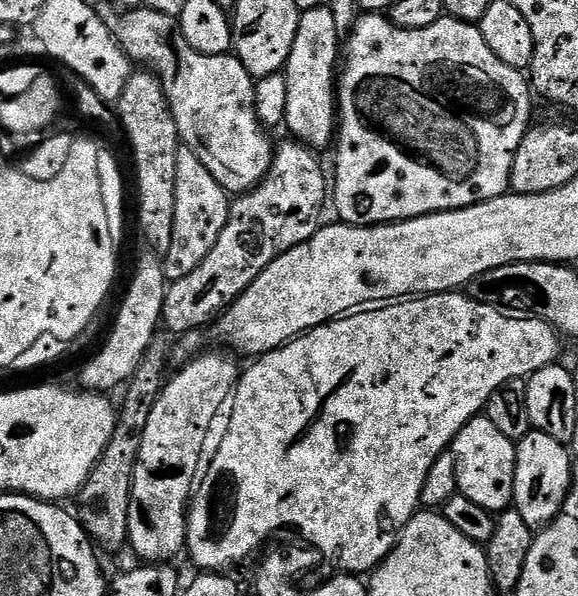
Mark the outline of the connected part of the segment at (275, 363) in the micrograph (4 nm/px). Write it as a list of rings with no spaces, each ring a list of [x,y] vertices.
[[[443,293],[410,297],[377,309],[362,309],[343,318],[332,319],[304,335],[299,335],[297,339],[290,340],[282,347],[277,347],[275,351],[257,356],[251,362],[254,364],[247,371],[245,368],[238,376],[238,386],[232,392],[232,402],[228,407],[230,424],[210,459],[206,476],[204,471],[188,504],[185,550],[188,555],[190,551],[191,561],[206,573],[229,572],[229,567],[244,562],[254,550],[261,548],[264,537],[274,531],[279,523],[291,523],[301,528],[305,542],[315,546],[316,561],[322,561],[326,565],[326,571],[334,571],[340,575],[373,572],[390,555],[390,550],[398,541],[398,535],[419,510],[424,477],[428,477],[428,469],[432,469],[436,457],[453,444],[463,425],[485,408],[488,397],[492,397],[492,393],[496,393],[500,385],[513,379],[526,379],[540,369],[551,366],[557,360],[554,358],[558,355],[558,342],[558,332],[542,319],[515,317],[499,311],[497,307],[476,301],[465,293]]]

